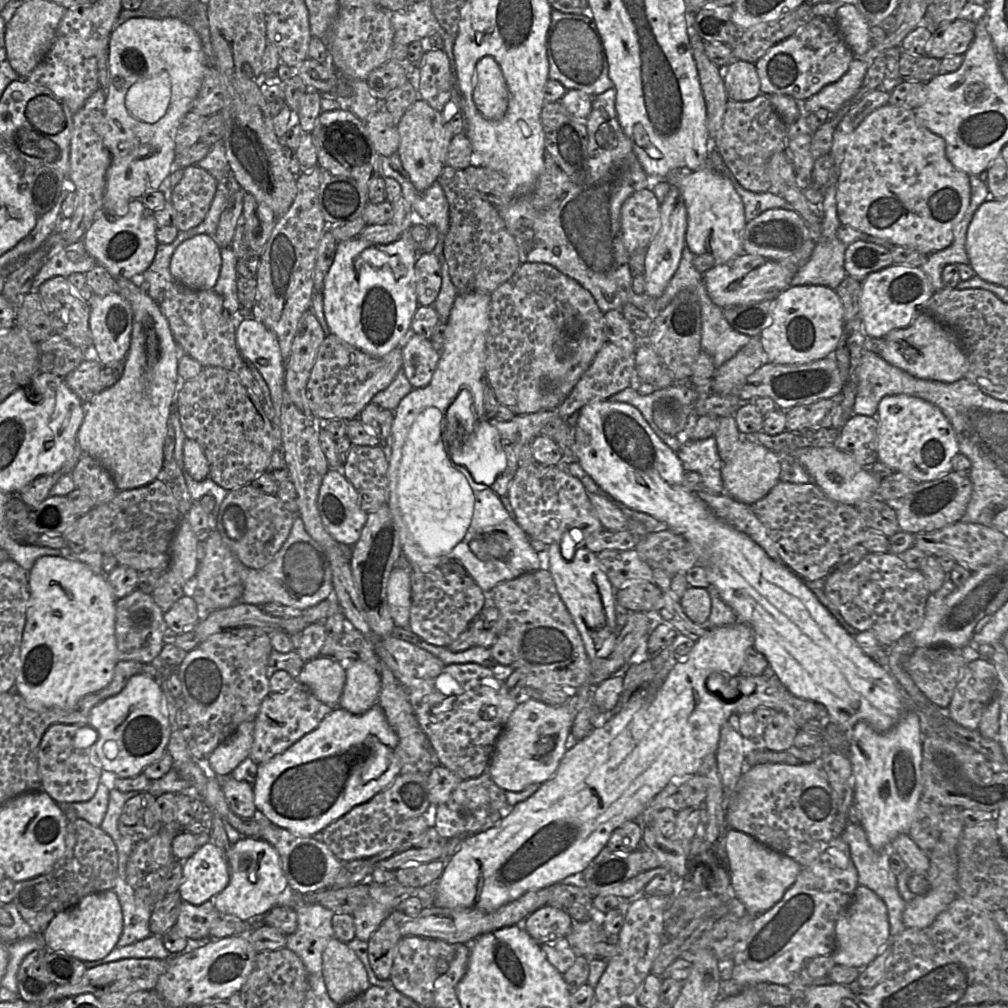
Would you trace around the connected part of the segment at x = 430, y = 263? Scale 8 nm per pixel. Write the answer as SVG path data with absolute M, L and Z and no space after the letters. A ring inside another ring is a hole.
M423 253L415 262L417 300L420 306L433 306L442 286L440 259L433 253Z

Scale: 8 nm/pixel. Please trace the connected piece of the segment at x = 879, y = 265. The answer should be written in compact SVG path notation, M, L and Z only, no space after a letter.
M856 241L846 247L844 268L857 281L892 264L890 250L876 243Z

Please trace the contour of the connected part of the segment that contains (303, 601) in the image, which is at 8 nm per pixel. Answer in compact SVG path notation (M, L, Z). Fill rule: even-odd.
M298 515L291 533L274 560L262 569L241 570L244 583L242 603L263 605L276 602L301 610L326 600L333 592L330 562L325 549L307 532Z

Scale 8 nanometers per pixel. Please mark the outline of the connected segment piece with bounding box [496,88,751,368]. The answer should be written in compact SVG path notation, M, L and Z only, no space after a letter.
M611 88L593 97L592 111L586 119L589 136L587 175L582 183L573 182L547 154L544 159L544 169L540 174L534 189L522 196L517 196L509 205L496 207L505 222L507 230L514 237L522 263L545 263L557 268L566 276L574 279L587 289L603 313L610 310L620 311L623 305L629 303L644 311L649 316L658 315L673 298L682 290L692 291L698 298L702 316L701 348L713 359L716 368L730 360L735 354L750 342L751 337L734 330L724 317L723 309L717 306L709 297L704 276L694 266L696 257L685 246L679 267L660 297L651 297L645 293L636 294L632 289L633 276L630 272L630 253L623 243L620 214L624 201L633 193L642 189L651 189L660 204L662 204L670 190L670 184L664 178L649 177L637 156L632 144L624 133L616 112L616 89Z

